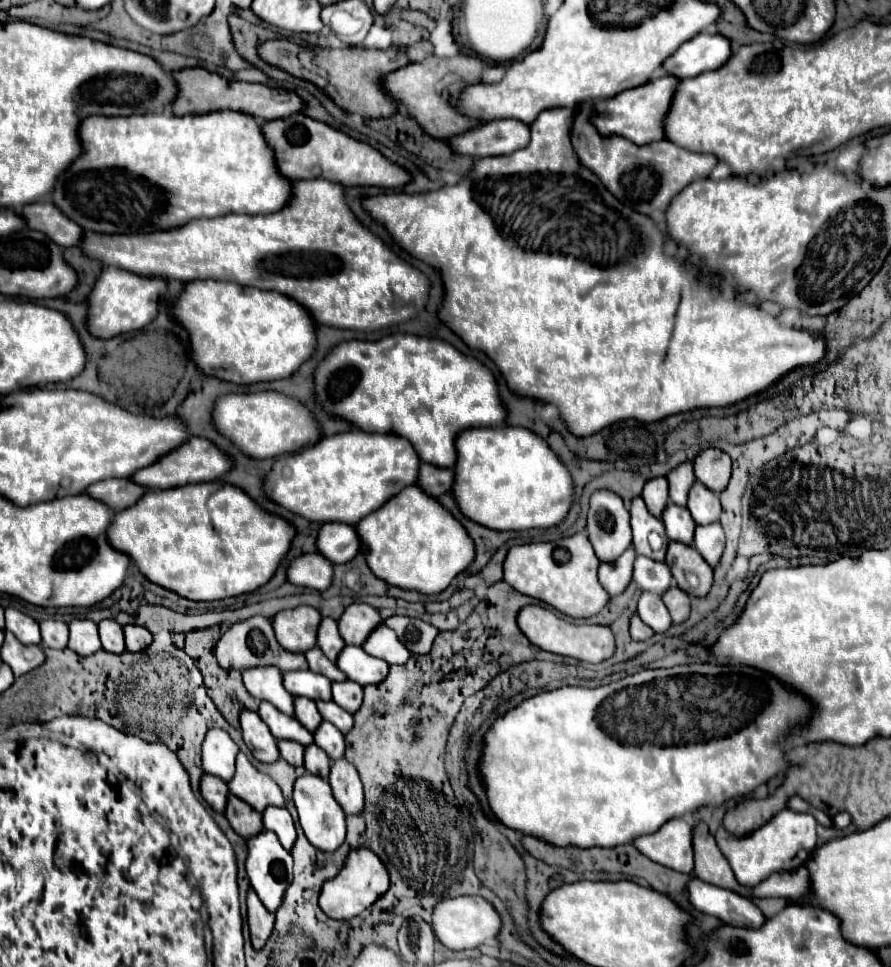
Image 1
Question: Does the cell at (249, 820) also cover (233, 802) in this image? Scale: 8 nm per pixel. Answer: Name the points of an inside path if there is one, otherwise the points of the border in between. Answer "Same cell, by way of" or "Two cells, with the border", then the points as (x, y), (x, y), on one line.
Same cell, by way of (244, 810)

